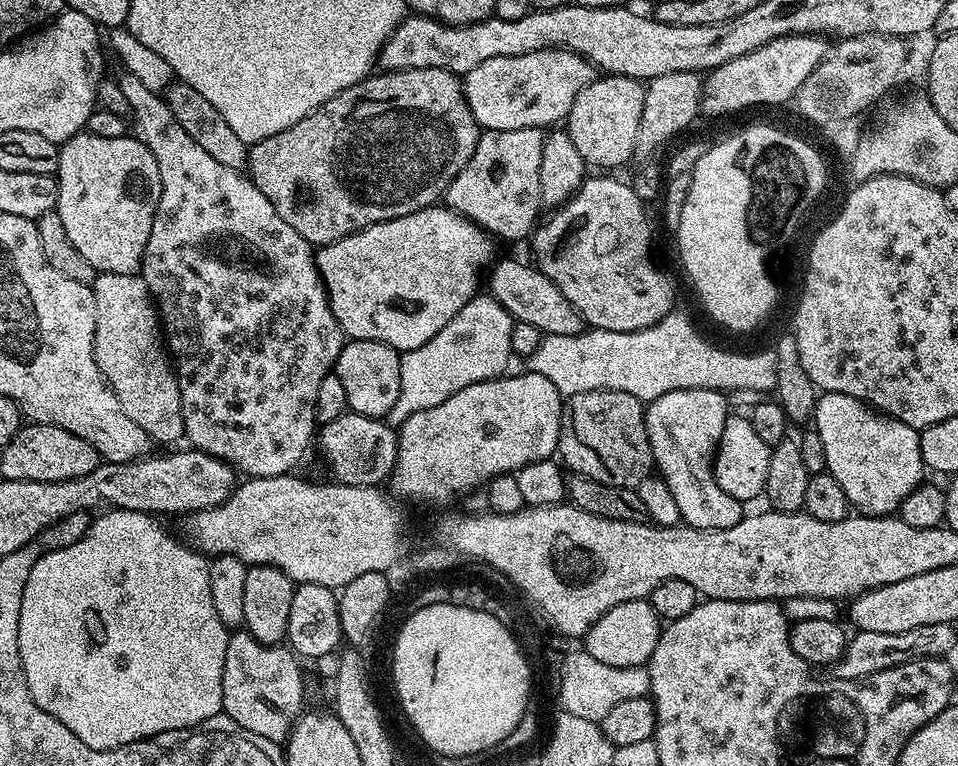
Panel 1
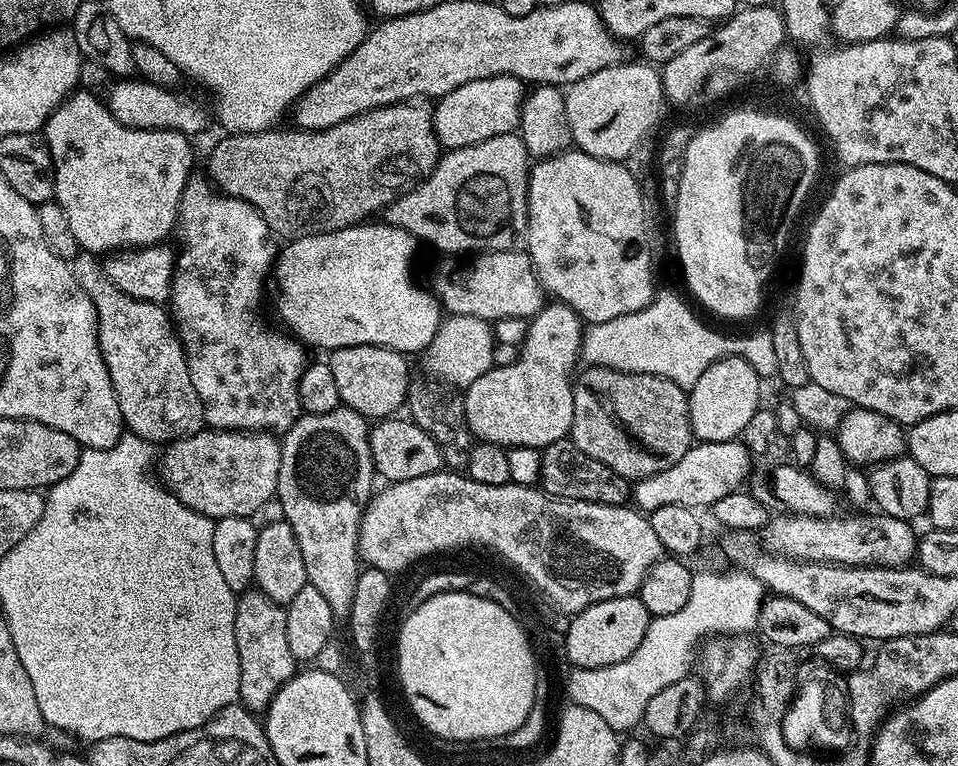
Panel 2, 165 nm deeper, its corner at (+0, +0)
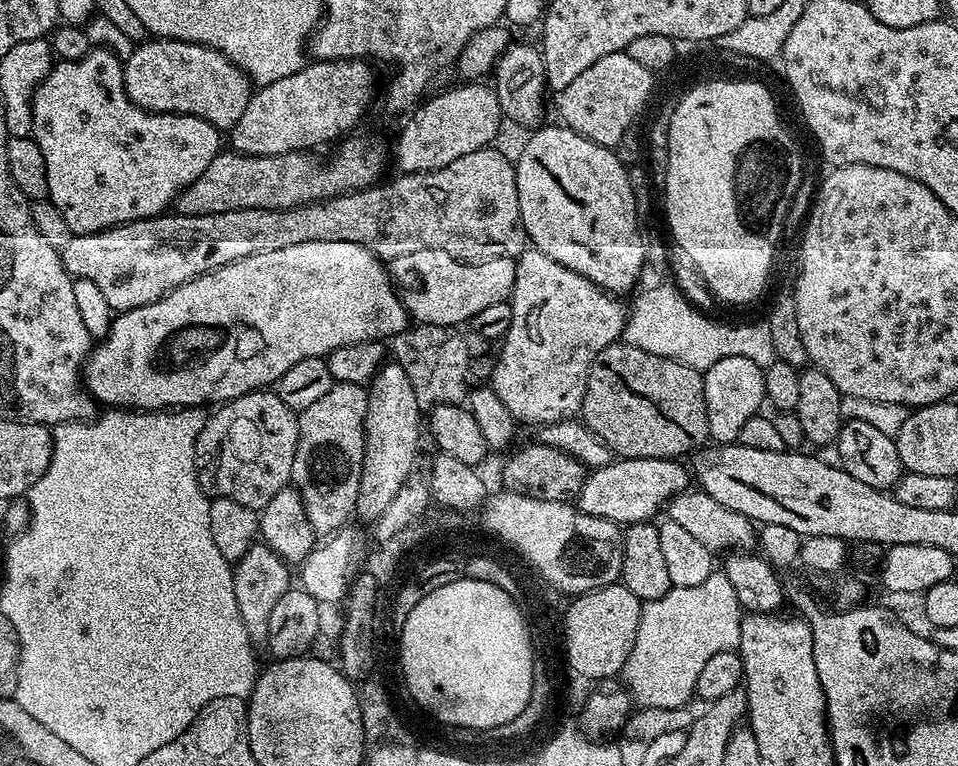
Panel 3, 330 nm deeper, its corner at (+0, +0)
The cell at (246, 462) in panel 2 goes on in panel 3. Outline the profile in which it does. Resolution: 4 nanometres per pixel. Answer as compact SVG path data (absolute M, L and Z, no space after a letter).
M272 390L225 400L213 412L194 436L198 482L209 497L225 496L247 508L264 508L292 479L294 453L298 451L298 413Z

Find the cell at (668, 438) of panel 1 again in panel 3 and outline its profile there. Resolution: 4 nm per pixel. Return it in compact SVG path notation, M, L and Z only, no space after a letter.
M735 356L714 362L703 373L704 397L706 398L706 418L708 434L716 444L735 444L742 434L742 426L749 418L754 418L765 407L764 369L750 358Z

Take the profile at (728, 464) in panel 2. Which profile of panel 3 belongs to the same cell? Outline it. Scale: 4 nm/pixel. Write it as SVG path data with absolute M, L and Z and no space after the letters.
M640 456L637 460L616 458L585 475L578 506L594 518L606 518L621 526L643 524L659 517L669 500L680 492L689 491L689 488L689 469L685 465L683 468L676 460L663 460L660 456Z

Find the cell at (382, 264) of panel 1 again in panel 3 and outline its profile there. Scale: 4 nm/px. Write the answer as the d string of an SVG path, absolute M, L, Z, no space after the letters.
M298 242L294 246L286 246L283 250L270 250L267 254L250 254L250 258L242 258L238 262L230 262L226 266L216 268L212 272L202 274L198 278L194 278L190 282L186 282L182 286L178 286L174 290L170 290L170 294L166 294L162 298L158 298L158 302L150 302L150 306L138 306L129 312L119 313L113 319L111 326L108 328L107 336L103 337L88 353L88 361L84 363L82 373L82 383L87 388L88 393L92 395L92 399L104 406L115 406L117 409L124 410L157 410L156 408L188 408L191 404L212 404L211 406L219 406L225 400L233 400L247 392L254 392L263 389L265 386L275 385L278 378L282 378L282 374L286 374L286 370L290 370L290 366L294 366L294 362L302 362L302 358L314 358L315 356L323 356L327 358L334 350L338 350L338 346L350 346L354 342L366 342L367 340L387 341L389 338L399 334L400 331L409 327L410 317L408 311L402 306L399 296L396 295L395 288L392 287L392 277L389 269L385 267L379 256L373 254L370 250L366 250L366 246L358 246L358 242Z

